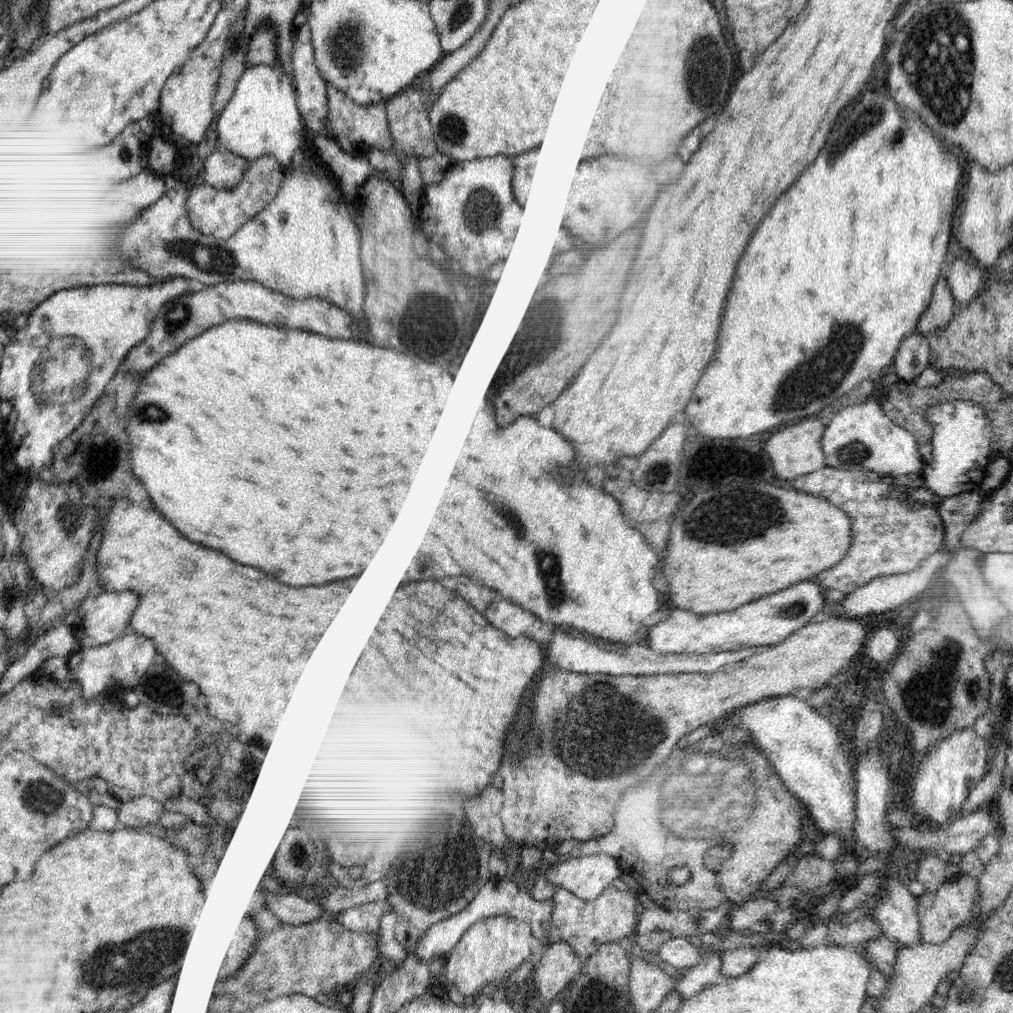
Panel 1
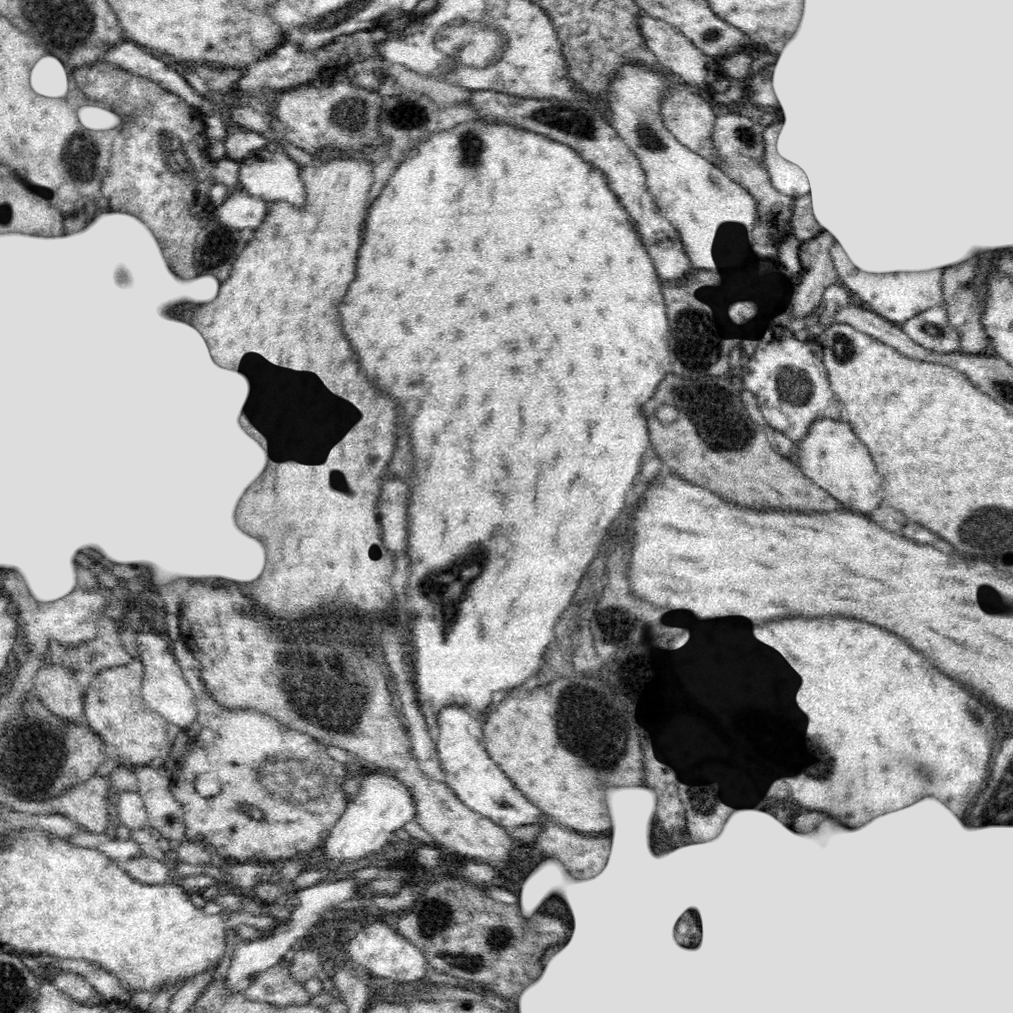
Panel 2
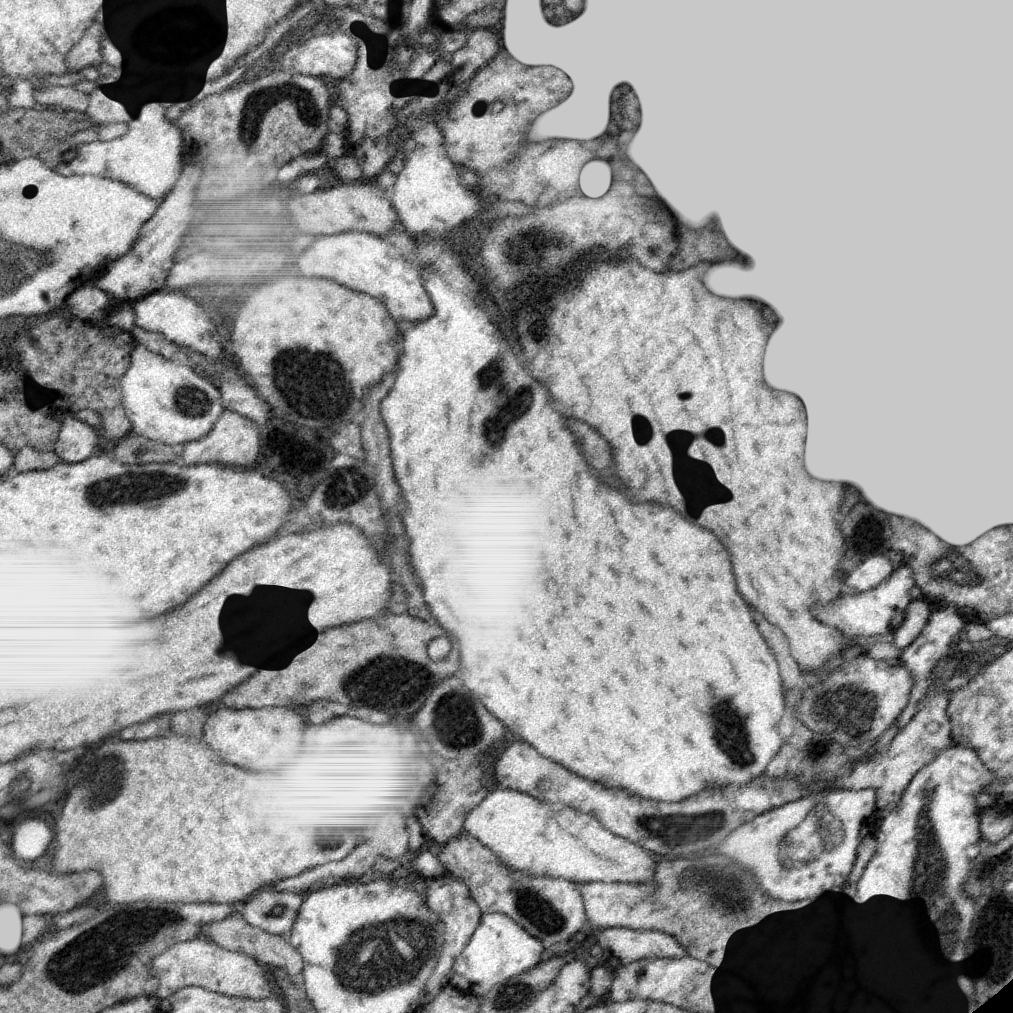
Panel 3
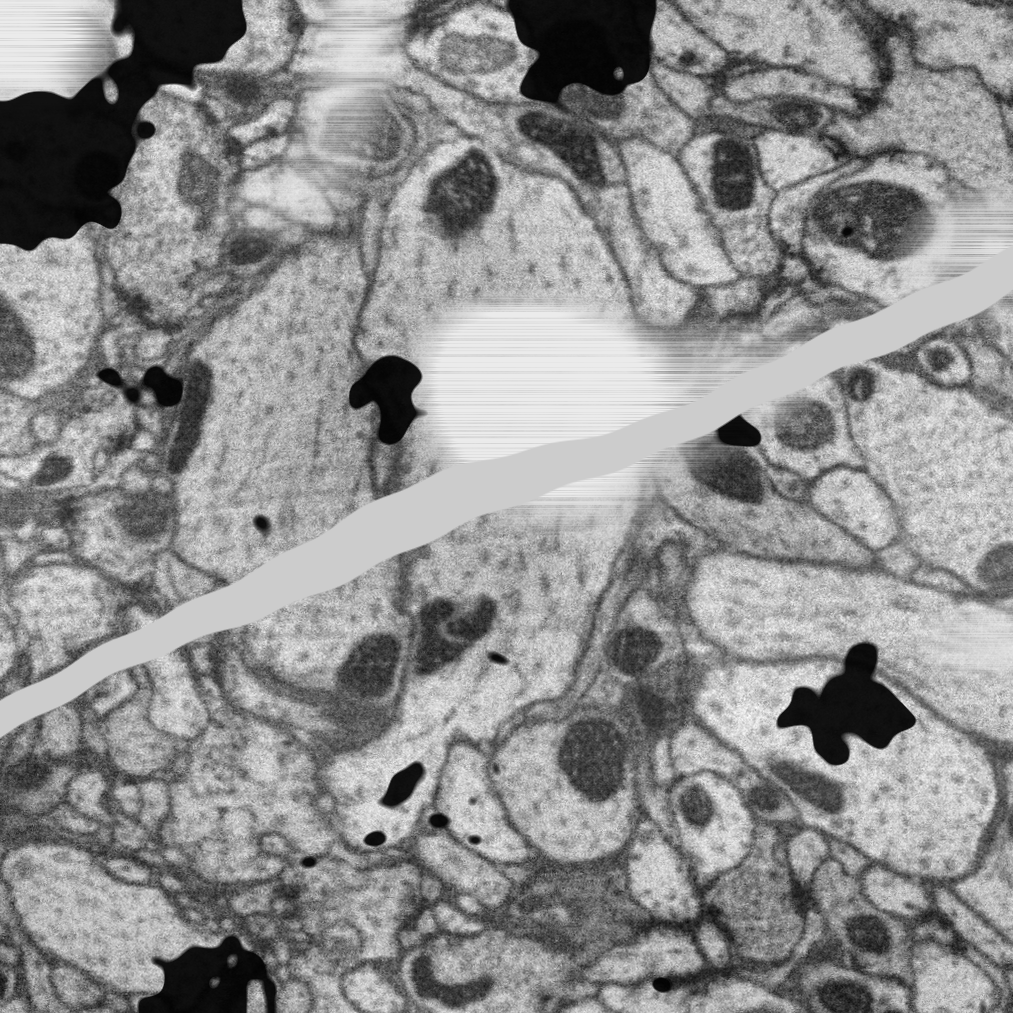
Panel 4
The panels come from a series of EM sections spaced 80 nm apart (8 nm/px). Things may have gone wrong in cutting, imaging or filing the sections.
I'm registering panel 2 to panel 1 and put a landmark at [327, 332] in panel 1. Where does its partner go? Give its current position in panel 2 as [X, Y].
[650, 242]

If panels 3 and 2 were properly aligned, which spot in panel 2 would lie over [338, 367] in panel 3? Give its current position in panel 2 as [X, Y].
[560, 731]

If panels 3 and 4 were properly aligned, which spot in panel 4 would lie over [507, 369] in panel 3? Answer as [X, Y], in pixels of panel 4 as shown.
[432, 642]

